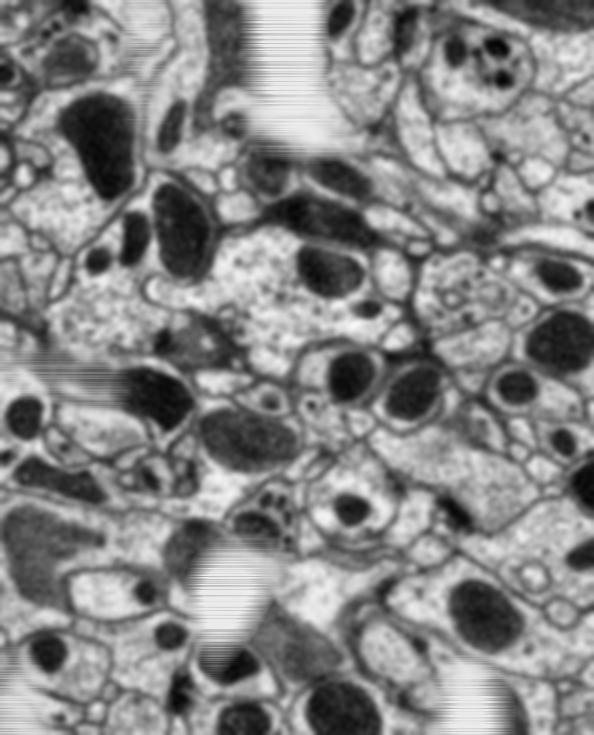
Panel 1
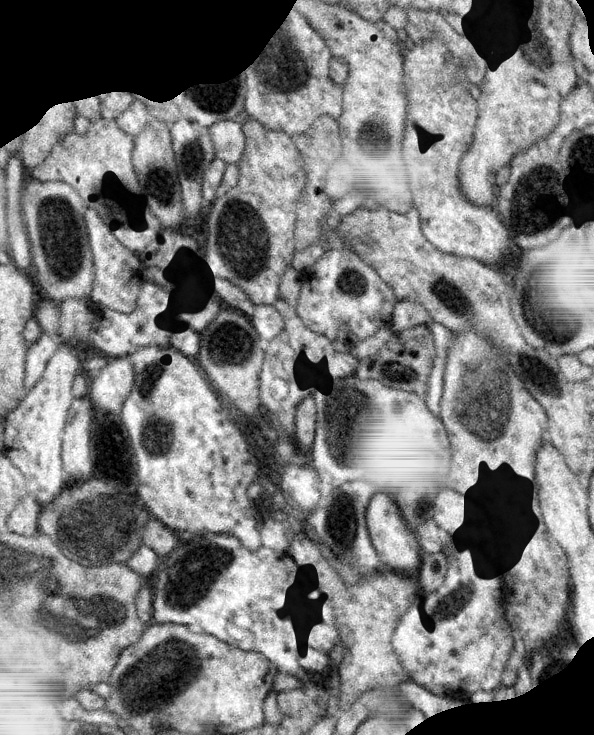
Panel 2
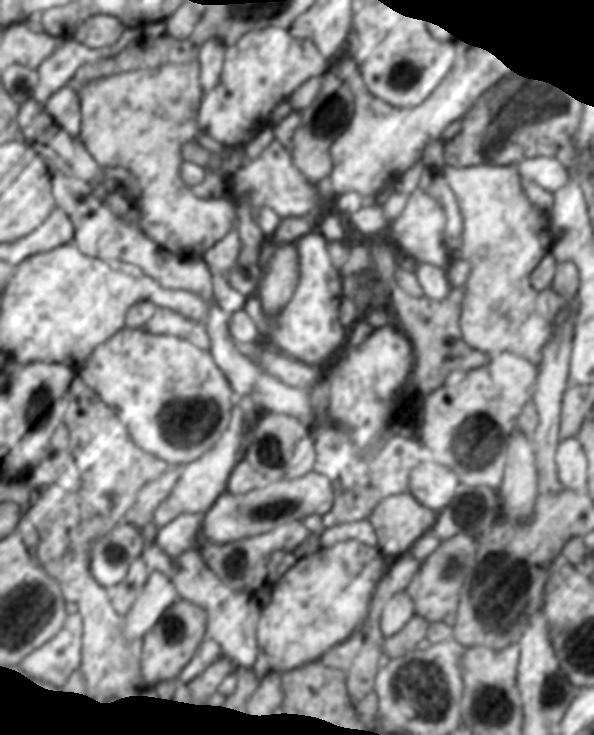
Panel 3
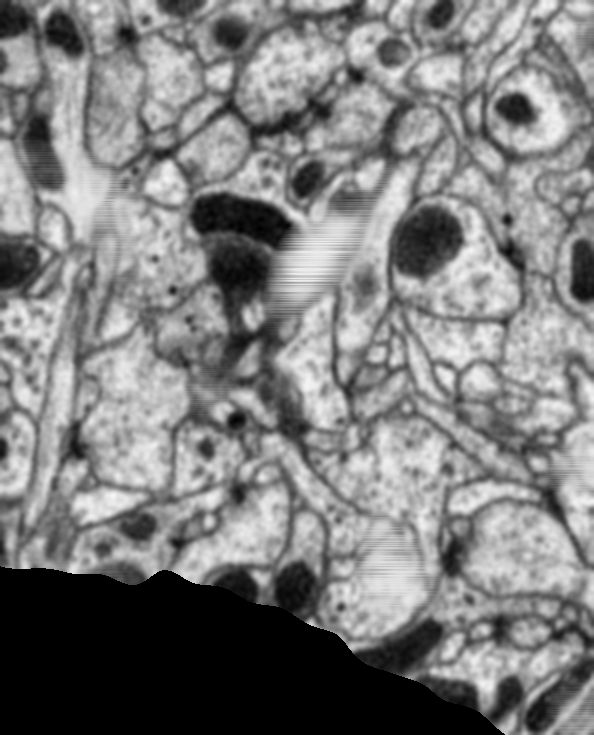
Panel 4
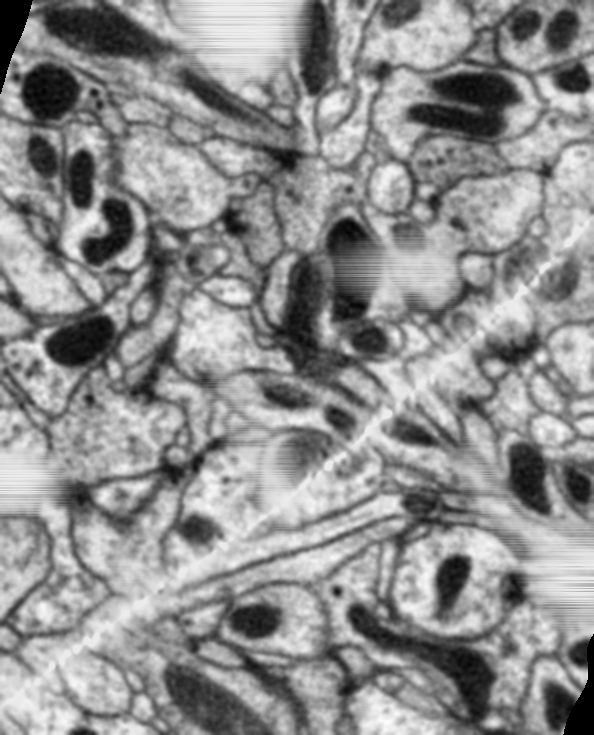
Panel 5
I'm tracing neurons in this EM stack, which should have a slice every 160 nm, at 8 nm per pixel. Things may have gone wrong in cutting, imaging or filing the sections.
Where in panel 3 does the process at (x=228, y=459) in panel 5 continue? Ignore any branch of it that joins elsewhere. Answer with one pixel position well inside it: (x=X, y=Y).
(x=163, y=321)

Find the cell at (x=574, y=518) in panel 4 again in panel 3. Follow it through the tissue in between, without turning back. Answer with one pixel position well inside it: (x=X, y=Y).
(x=58, y=69)

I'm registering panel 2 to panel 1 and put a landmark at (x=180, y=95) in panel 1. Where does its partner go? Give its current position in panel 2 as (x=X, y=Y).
(x=73, y=639)

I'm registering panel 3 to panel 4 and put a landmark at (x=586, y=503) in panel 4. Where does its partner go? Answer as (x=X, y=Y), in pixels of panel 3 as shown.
(x=48, y=148)

